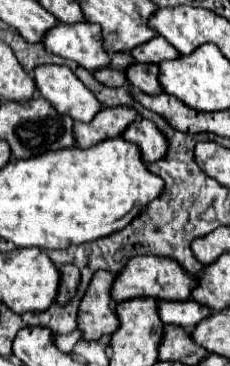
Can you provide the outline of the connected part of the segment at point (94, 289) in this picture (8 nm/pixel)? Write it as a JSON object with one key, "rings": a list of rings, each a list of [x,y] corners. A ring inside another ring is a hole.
{"rings":[[[97,270],[93,274],[93,280],[89,282],[89,288],[85,290],[85,296],[79,302],[77,326],[83,334],[83,340],[97,340],[105,334],[109,336],[119,326],[119,320],[109,296],[113,278],[115,276],[111,272]]]}

